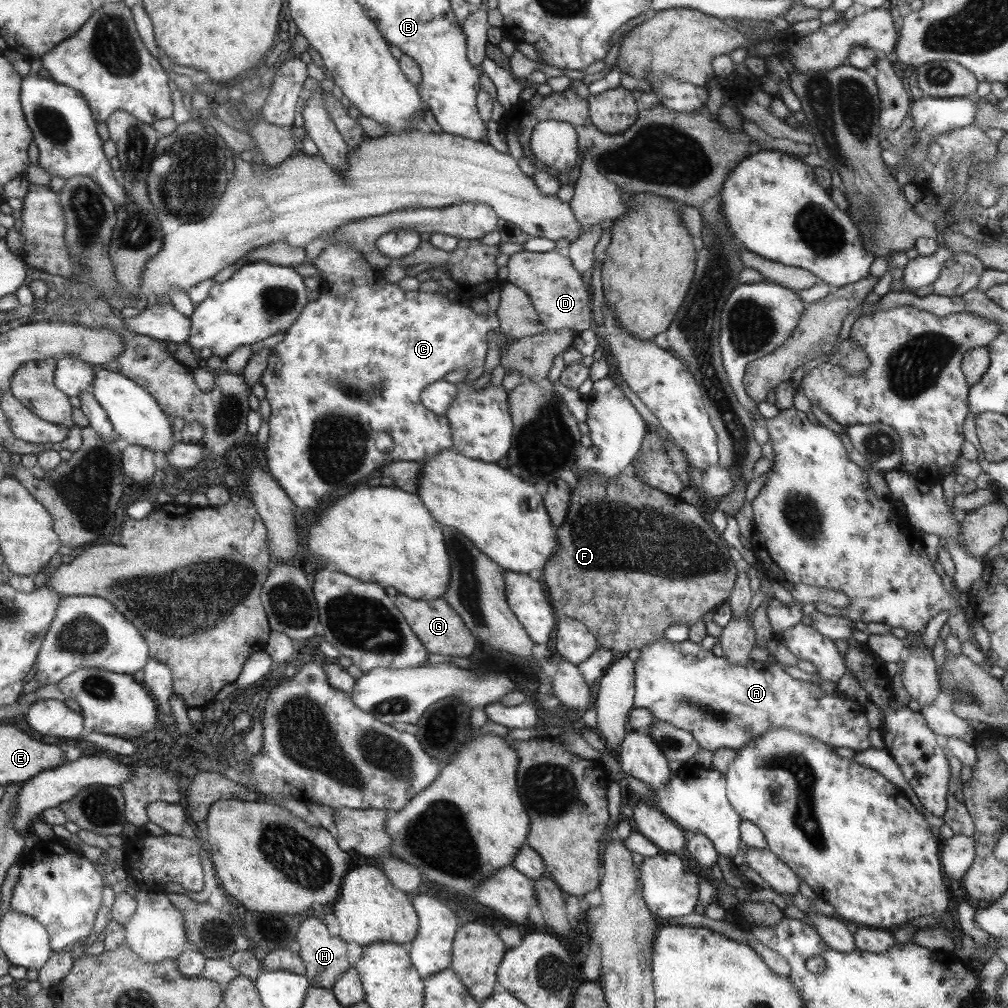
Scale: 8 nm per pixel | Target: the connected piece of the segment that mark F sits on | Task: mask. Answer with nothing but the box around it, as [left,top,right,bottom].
[541,472,738,652]

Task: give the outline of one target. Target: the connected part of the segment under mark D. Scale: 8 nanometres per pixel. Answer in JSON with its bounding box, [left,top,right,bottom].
[505,249,591,335]

